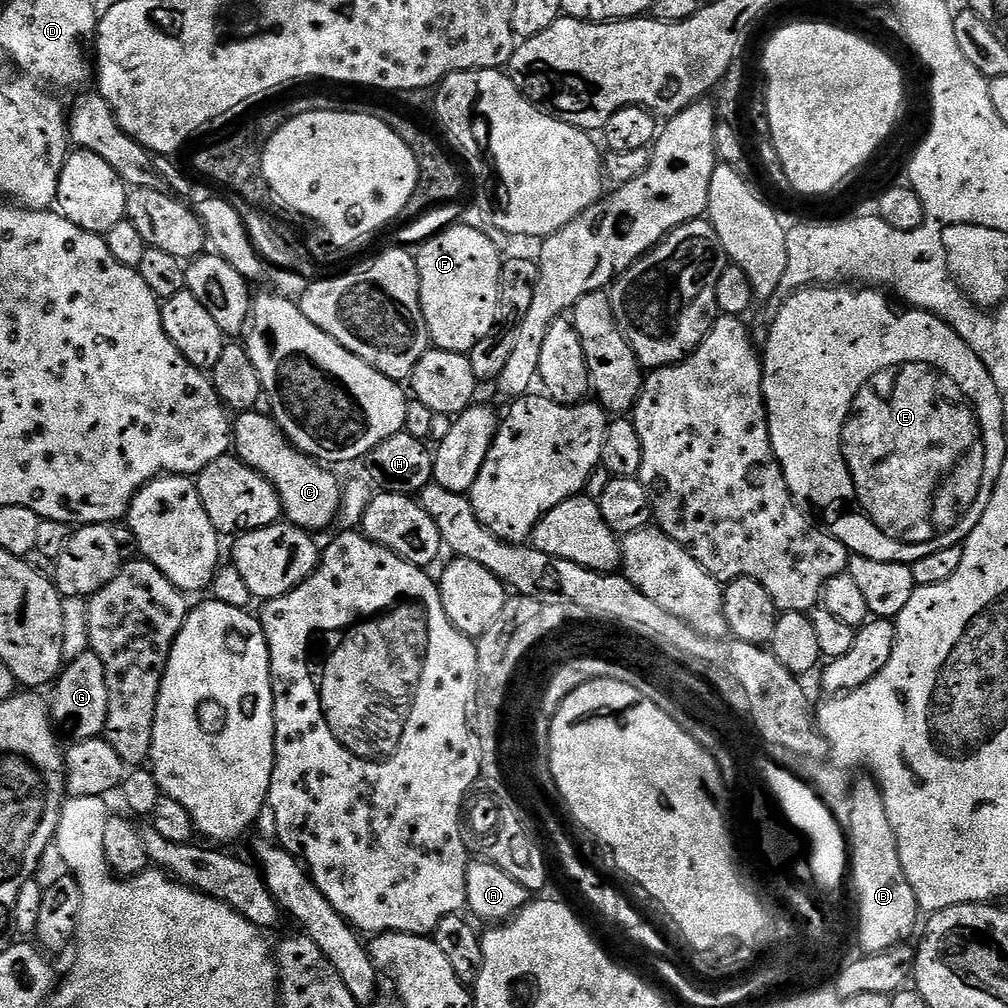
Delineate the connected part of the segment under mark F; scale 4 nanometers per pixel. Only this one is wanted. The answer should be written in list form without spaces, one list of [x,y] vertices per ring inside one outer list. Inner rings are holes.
[[[461,222],[453,228],[432,236],[420,252],[415,253],[418,274],[420,275],[420,305],[426,318],[429,341],[435,347],[451,352],[471,352],[473,346],[482,342],[497,327],[496,320],[500,316],[500,265],[502,256],[494,248],[494,243],[485,234],[471,229]]]

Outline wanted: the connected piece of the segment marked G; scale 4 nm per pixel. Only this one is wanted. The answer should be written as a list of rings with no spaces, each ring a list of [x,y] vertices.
[[[92,651],[65,663],[61,673],[51,685],[52,697],[47,697],[48,715],[57,733],[69,736],[69,741],[94,740],[103,737],[108,713],[106,670]]]

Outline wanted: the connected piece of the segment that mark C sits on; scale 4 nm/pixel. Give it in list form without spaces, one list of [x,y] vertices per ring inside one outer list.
[[[260,410],[242,412],[234,420],[234,452],[245,464],[262,473],[274,486],[280,499],[282,516],[287,523],[307,528],[309,532],[319,533],[319,528],[332,524],[340,515],[342,480],[335,476],[331,467],[325,466],[310,456],[305,456],[299,448],[292,447],[287,436],[276,426],[271,415],[260,413]]]

